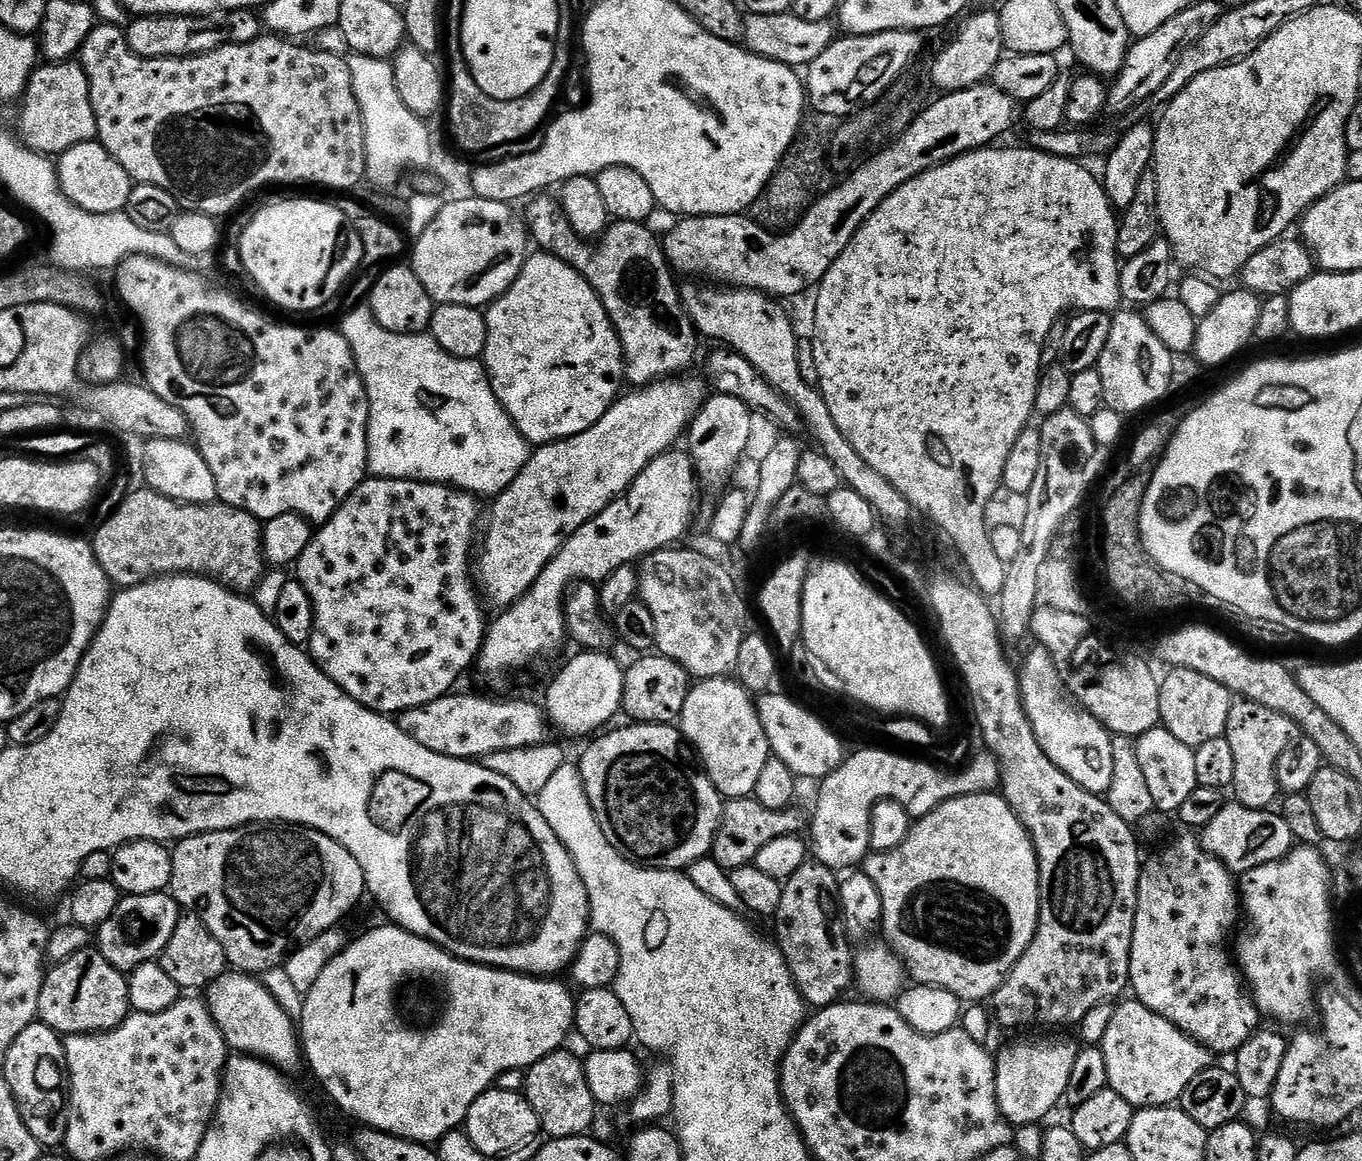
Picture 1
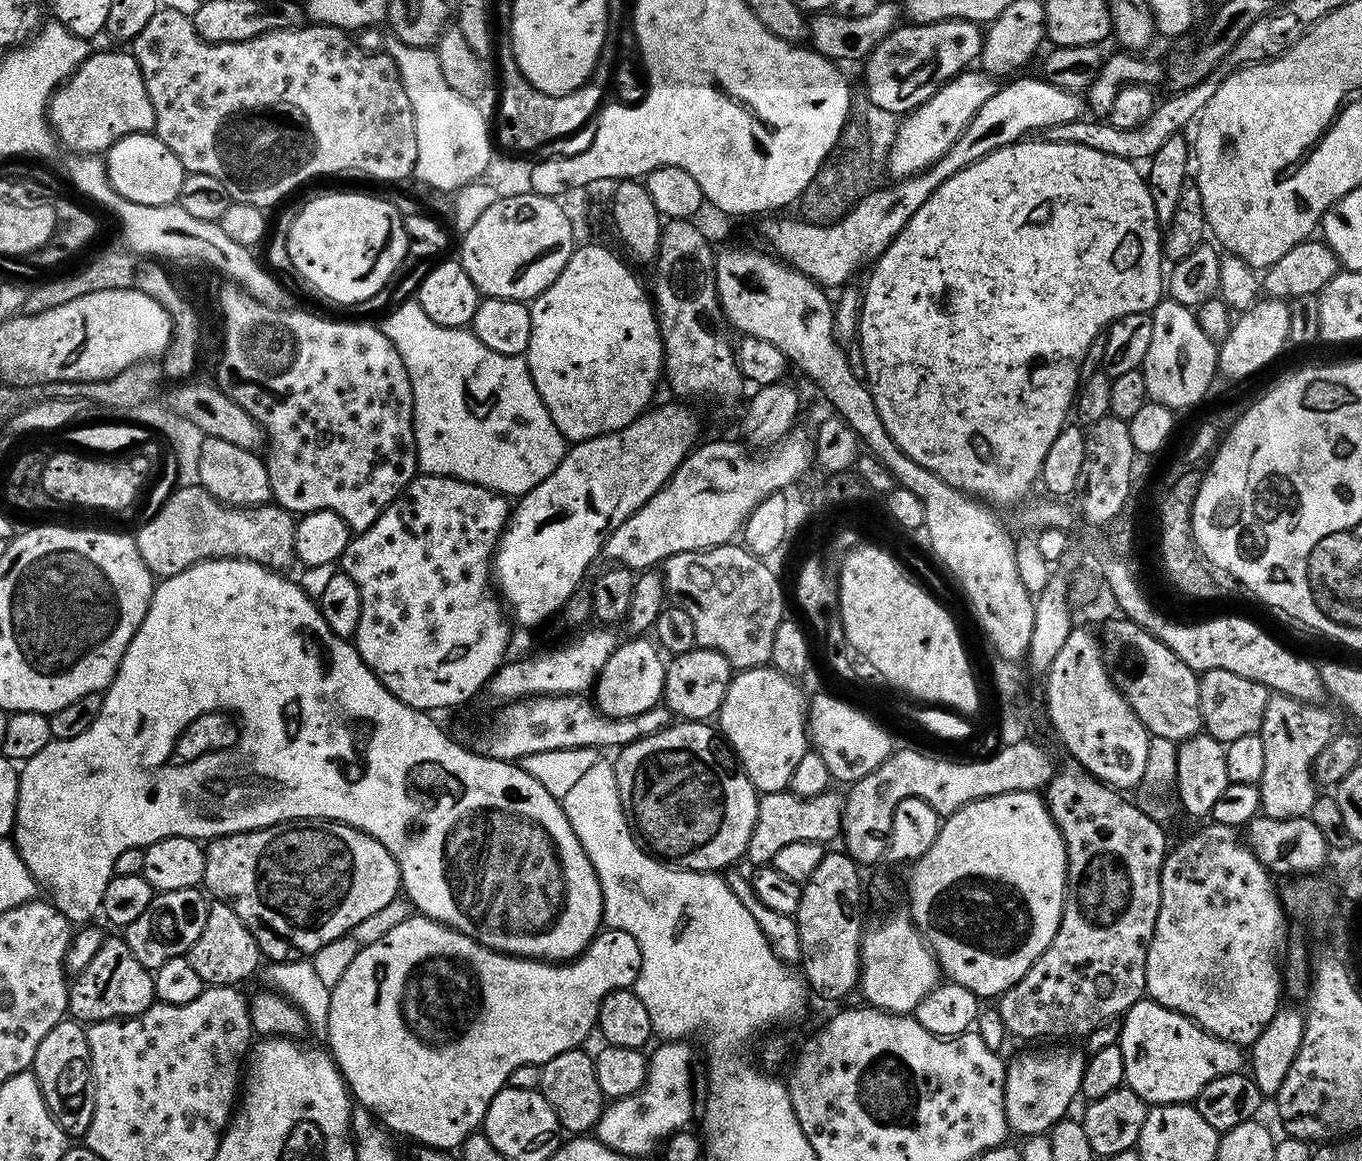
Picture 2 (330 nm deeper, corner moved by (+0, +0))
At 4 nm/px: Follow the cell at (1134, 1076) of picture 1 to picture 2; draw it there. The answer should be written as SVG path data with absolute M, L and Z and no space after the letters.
M1145 998L1138 1001L1127 1017L1123 1051L1130 1080L1152 1096L1153 1101L1179 1100L1201 1097L1216 1079L1223 1079L1227 1071L1244 1076L1250 1070L1254 1040L1246 1036L1222 1039L1204 1028L1194 1018L1165 1007L1163 1003Z

